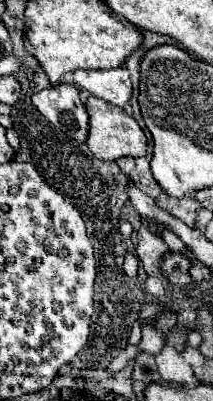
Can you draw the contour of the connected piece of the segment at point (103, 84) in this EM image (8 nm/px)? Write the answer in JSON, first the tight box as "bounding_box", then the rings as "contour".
{"bounding_box":[73,66,131,106],"contour":[[[125,66],[113,70],[75,70],[73,82],[91,96],[115,106],[125,106],[131,98],[131,78]]]}

